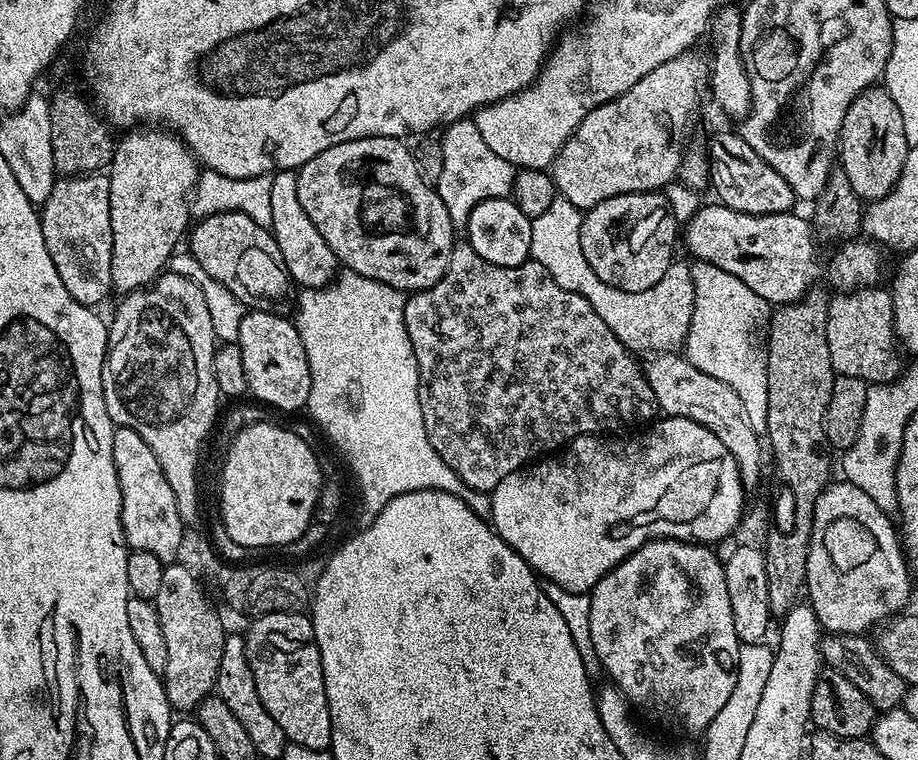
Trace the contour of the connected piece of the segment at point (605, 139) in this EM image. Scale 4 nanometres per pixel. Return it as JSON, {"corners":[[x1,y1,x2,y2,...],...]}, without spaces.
{"corners":[[689,50,670,58,670,62,662,62,658,70,650,70,646,78,634,82,626,94,582,118,550,169,556,191,563,199,587,210,618,194,667,189,677,179,682,157,680,139,695,126,700,91,710,84,709,61,698,53]]}

